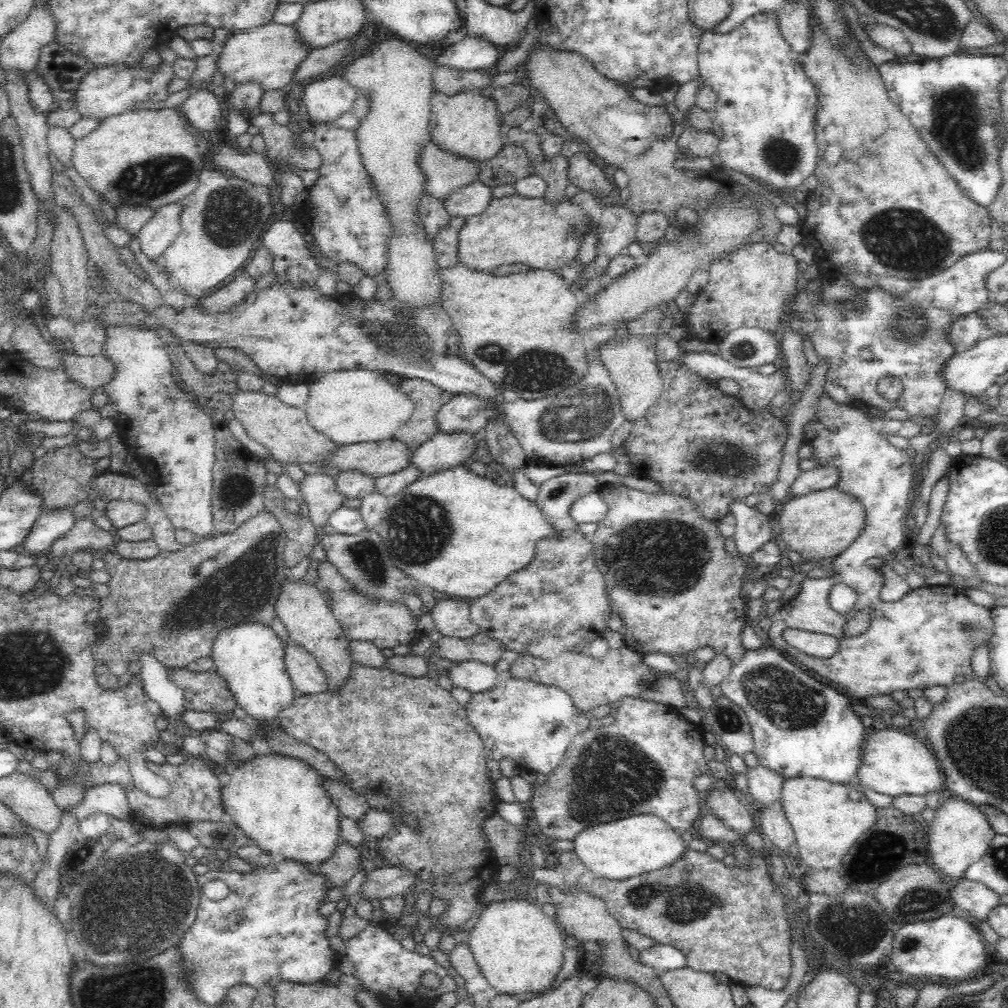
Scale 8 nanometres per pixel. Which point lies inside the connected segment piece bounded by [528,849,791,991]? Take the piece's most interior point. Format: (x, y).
(732, 921)

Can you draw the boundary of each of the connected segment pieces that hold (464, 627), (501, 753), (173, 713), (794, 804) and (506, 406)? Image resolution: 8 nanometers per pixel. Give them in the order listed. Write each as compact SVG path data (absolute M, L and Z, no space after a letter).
M440 599L431 610L435 630L444 636L467 639L480 633L479 626L472 624L468 614L468 600Z
M509 671L500 672L490 690L472 693L464 707L470 724L483 740L487 758L510 757L520 767L546 776L560 765L574 737L591 727L590 720L602 719L612 710L610 705L604 704L590 712L580 712L563 690L512 678Z
M141 657L141 683L145 695L156 702L162 714L175 721L183 711L183 692L173 682L168 680L166 667L154 657Z
M786 777L781 789L779 802L795 836L800 876L809 870L835 869L844 852L876 822L876 806L862 794L856 777L848 784L834 784L819 778Z
M599 357L588 365L588 372L584 374L580 382L576 382L570 388L565 388L552 396L536 398L536 400L526 398L517 399L515 402L501 400L498 401L495 411L489 413L499 416L499 420L514 433L529 461L556 466L578 465L597 454L609 451L612 444L610 438L625 420L615 384L610 380L608 371L599 361Z

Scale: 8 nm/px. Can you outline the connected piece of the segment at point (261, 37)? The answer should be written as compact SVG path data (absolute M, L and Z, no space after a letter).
M270 22L230 33L216 58L216 71L222 73L224 79L234 81L236 85L255 82L264 92L284 89L292 80L298 64L311 50L300 41L300 36L292 24Z

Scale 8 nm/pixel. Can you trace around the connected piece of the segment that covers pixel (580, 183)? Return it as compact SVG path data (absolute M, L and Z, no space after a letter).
M576 152L568 162L567 176L570 184L580 191L590 192L596 200L610 196L614 184L606 179L602 169L590 161L588 156L583 152Z

